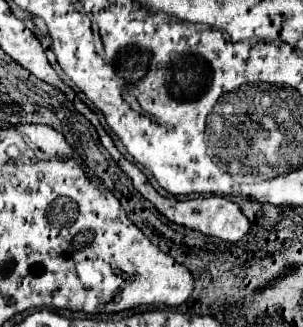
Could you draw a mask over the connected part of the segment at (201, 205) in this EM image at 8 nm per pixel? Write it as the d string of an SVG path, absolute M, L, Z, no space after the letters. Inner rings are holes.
M210 196L210 198L196 198L196 200L176 200L176 198L170 198L168 206L166 208L162 206L160 212L170 222L176 222L180 226L198 230L198 232L202 232L206 236L214 236L214 238L220 238L220 240L226 240L226 242L238 242L250 230L250 222L242 214L240 206L236 202L224 198L224 196Z

